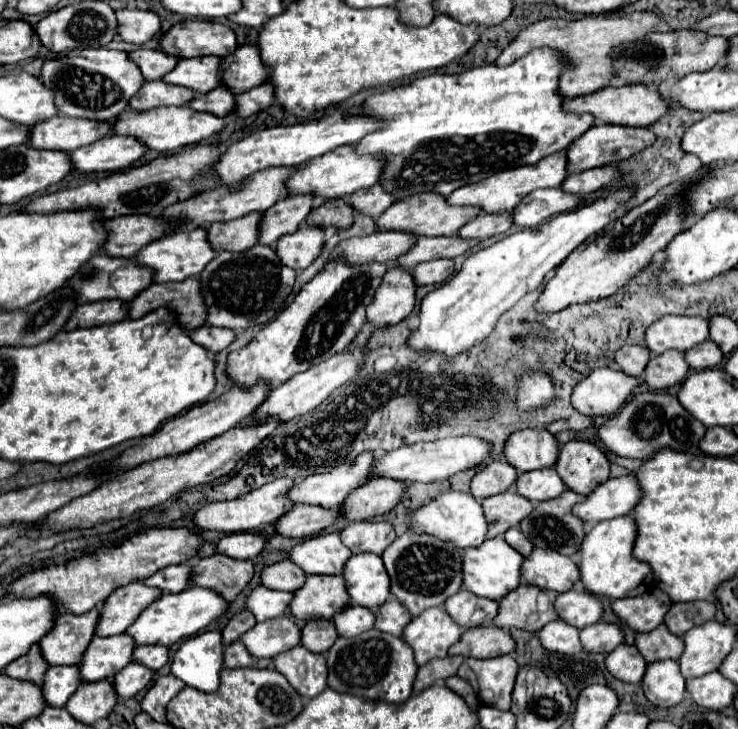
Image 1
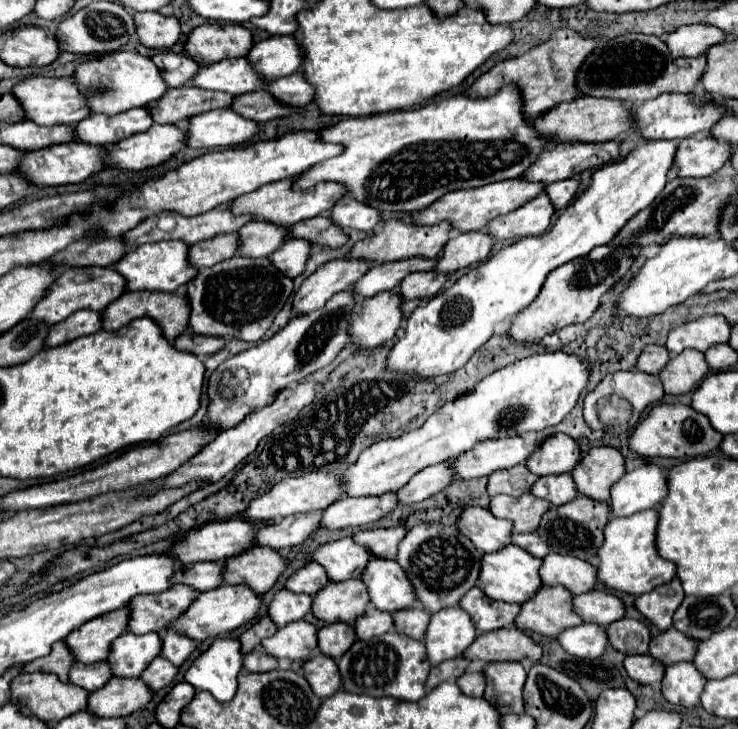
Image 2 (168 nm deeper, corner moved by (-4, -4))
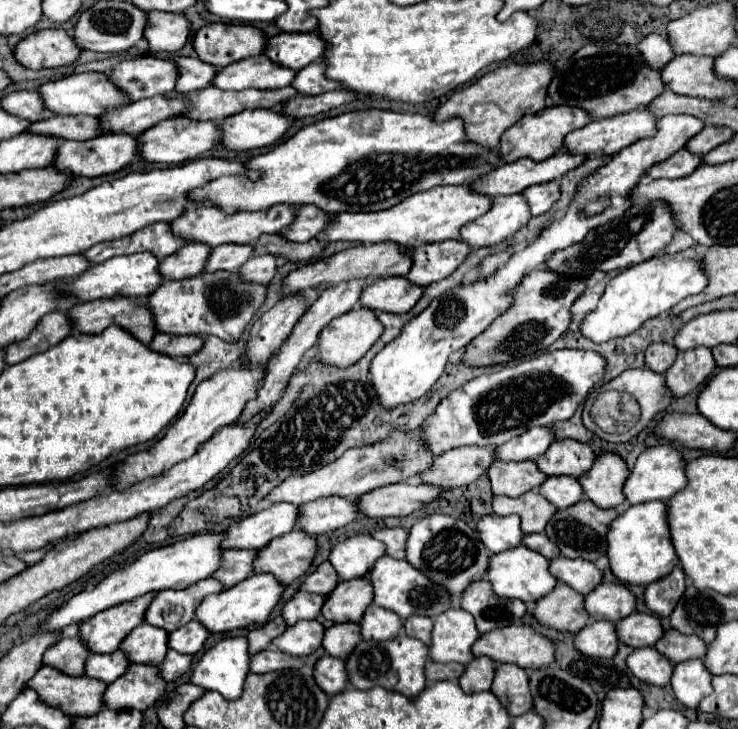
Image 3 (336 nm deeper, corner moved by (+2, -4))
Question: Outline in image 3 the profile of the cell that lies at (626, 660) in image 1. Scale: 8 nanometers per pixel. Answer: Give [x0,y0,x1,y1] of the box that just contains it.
[627,648,673,686]

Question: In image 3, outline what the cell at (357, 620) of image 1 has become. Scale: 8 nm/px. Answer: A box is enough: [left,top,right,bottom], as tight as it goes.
[361,604,403,640]

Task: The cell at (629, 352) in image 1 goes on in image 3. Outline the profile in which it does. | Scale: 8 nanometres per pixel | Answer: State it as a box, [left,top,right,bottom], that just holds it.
[645,344,677,374]

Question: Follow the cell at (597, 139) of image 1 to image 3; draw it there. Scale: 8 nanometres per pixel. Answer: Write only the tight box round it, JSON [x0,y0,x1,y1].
[469,152,585,196]

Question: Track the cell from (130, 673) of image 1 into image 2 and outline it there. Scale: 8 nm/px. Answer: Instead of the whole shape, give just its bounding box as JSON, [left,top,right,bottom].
[139,658,177,692]

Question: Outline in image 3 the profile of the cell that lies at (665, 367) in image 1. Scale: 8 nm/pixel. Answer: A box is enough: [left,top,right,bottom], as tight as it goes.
[665,348,717,396]

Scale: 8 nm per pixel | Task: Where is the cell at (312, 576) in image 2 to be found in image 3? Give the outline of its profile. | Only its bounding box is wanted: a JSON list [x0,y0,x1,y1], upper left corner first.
[301,562,339,596]

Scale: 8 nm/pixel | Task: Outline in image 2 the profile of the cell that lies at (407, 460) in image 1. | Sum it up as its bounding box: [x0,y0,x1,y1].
[455,436,535,480]

